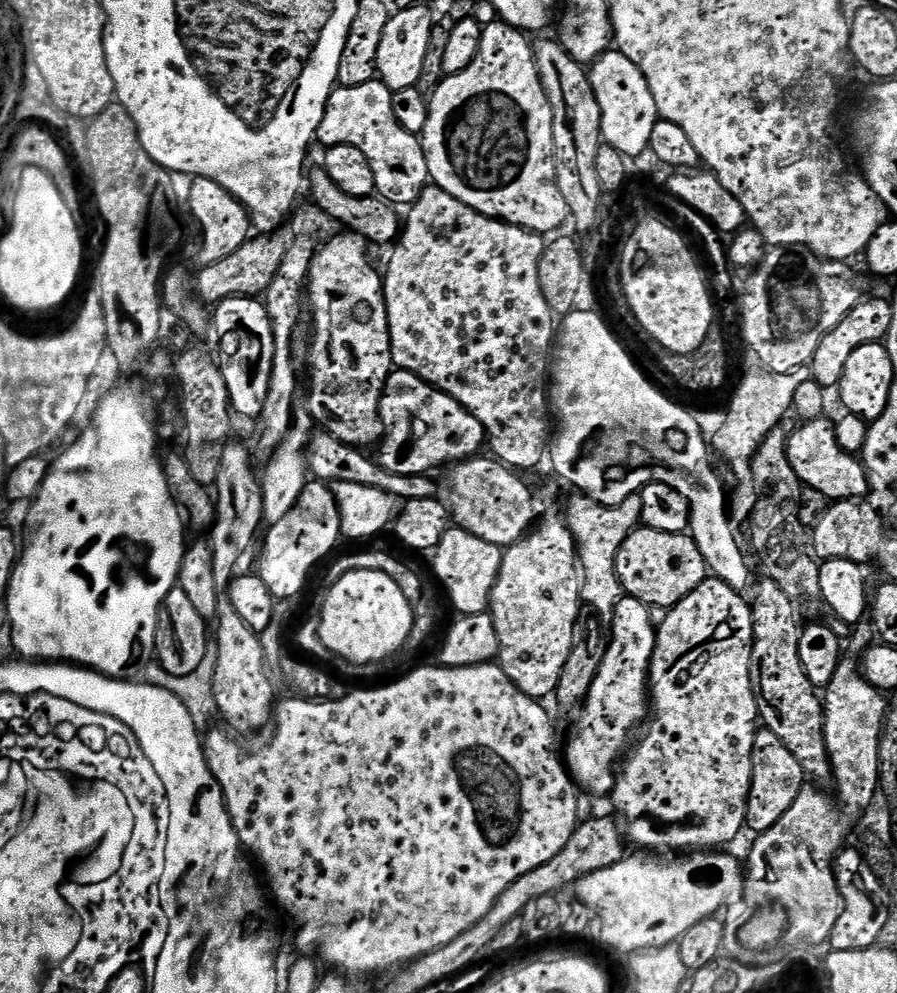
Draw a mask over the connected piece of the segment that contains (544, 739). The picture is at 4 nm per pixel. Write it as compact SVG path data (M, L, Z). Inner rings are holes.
M499 663L465 668L435 667L416 668L409 676L381 688L349 691L341 700L281 699L274 709L276 729L272 737L268 744L253 752L243 752L240 740L227 731L212 730L202 740L204 760L220 783L240 843L249 853L256 852L277 902L296 923L296 944L304 951L301 953L315 954L332 967L329 969L349 977L391 973L419 956L454 942L454 938L462 938L470 926L478 926L478 922L490 914L490 906L494 906L494 902L498 902L498 898L502 898L505 890L514 886L522 874L546 866L546 862L550 862L550 858L570 842L570 834L574 834L581 815L580 800L576 797L578 788L558 751L558 744L556 748L556 728L552 725L551 714L544 709L545 705L522 694L522 690L506 678Z

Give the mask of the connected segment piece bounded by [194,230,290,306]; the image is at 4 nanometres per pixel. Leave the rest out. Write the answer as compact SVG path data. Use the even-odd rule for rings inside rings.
M277 230L271 234L257 235L255 238L248 239L241 249L235 250L229 257L201 267L200 277L195 277L194 280L194 291L197 297L208 306L221 304L226 298L235 296L263 297L267 288L274 282L283 259L286 258L290 240L282 233L283 231Z

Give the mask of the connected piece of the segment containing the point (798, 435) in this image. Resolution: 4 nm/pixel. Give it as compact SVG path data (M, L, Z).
M819 418L801 423L800 426L800 429L796 428L791 433L787 448L790 464L803 487L818 490L818 494L826 494L830 502L867 497L867 492L870 492L868 472L853 453L838 446L833 421Z

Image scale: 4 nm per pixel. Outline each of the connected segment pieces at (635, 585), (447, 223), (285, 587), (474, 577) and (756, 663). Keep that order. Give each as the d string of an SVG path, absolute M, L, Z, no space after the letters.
M643 526L633 528L626 542L622 542L616 559L616 573L623 595L633 596L652 610L673 608L710 576L702 550L698 550L691 535L666 534Z
M429 186L429 187L426 187L426 188L424 188L424 189L423 189L423 190L422 190L422 194L421 194L421 195L420 195L420 196L419 196L419 197L418 197L418 198L417 198L417 199L416 199L416 201L415 201L415 202L413 202L413 204L412 204L412 205L411 205L411 206L410 206L410 207L409 207L409 208L408 208L408 209L407 209L407 212L408 212L408 220L407 220L407 216L406 216L406 223L405 223L405 224L404 224L404 225L403 225L403 228L402 228L402 235L401 235L401 236L400 236L400 237L399 237L399 240L398 240L398 243L397 243L397 244L396 244L396 245L395 245L395 247L393 247L393 248L392 248L392 249L391 249L391 251L392 251L392 250L393 250L393 252L392 252L392 257L390 257L390 258L389 258L389 260L388 260L388 269L386 269L386 270L385 270L385 269L383 269L383 272L382 272L382 279L383 279L383 282L384 282L384 301L385 301L385 302L386 302L386 314L387 314L387 315L388 315L388 325L389 325L389 326L390 326L390 342L391 342L391 343L392 343L392 362L393 362L393 365L395 365L395 367L396 367L396 368L397 368L397 369L399 369L399 371L401 371L401 372L409 372L409 373L410 373L410 374L414 374L414 375L415 375L415 376L417 376L417 377L418 377L418 378L422 378L422 379L423 379L423 380L425 380L425 381L426 381L426 383L427 383L427 384L432 384L432 385L433 385L433 386L435 386L435 388L437 388L437 389L438 389L438 390L442 390L442 391L443 391L443 392L445 392L445 393L446 393L446 394L450 394L450 398L454 398L454 399L455 399L455 400L456 400L456 401L457 401L457 402L458 402L458 403L459 403L459 404L461 404L461 405L462 405L462 406L463 406L463 407L464 407L464 408L465 408L465 409L466 409L466 410L470 410L470 414L474 414L474 418L478 418L478 422L482 422L482 426L483 426L483 427L484 427L484 435L485 435L485 437L487 437L487 440L486 440L486 444L487 444L487 447L488 447L488 448L489 448L489 449L490 449L490 448L491 448L491 447L492 447L492 452L493 452L493 453L492 453L492 452L491 452L491 455L492 455L492 456L493 456L493 457L495 457L495 459L496 459L496 460L497 460L497 461L499 461L499 463L501 463L501 464L503 464L503 465L505 465L505 466L507 466L507 467L509 467L509 468L511 468L511 469L513 469L513 470L522 470L522 469L520 469L520 468L536 468L536 467L538 467L538 466L539 466L539 464L540 464L540 463L542 463L542 462L543 462L543 460L544 460L544 463L545 463L545 460L546 460L546 453L547 453L547 452L548 452L548 451L549 451L549 448L550 448L550 432L549 432L549 436L548 436L548 412L549 412L549 416L550 416L550 361L551 361L551 359L552 359L552 357L553 357L553 355L554 355L554 337L555 337L555 336L556 336L556 335L557 335L557 332L558 332L558 328L557 328L557 325L556 325L556 324L555 324L555 323L554 323L554 317L553 317L553 315L552 315L552 311L551 311L551 310L550 310L550 306L546 306L546 298L542 298L542 290L541 290L541 289L540 289L540 283L539 283L539 282L538 282L538 264L539 264L539 262L540 262L540 259L541 259L541 258L542 258L542 254L543 254L543 253L544 253L544 246L545 246L545 243L546 243L546 240L545 240L545 237L544 237L544 236L543 236L543 235L541 235L541 233L538 233L538 232L528 232L528 231L527 231L527 230L525 230L525 229L524 229L524 228L519 228L519 227L518 227L518 226L514 226L514 225L513 225L513 224L506 224L506 223L504 223L504 221L503 221L503 220L494 220L494 219L492 219L492 217L490 217L490 216L483 216L483 214L481 214L481 213L480 213L480 212L476 212L476 211L474 211L474 209L472 209L472 208L471 208L471 207L470 207L470 206L466 206L466 205L465 205L465 204L463 204L463 203L462 203L462 202L458 202L458 198L454 198L454 197L453 197L453 196L451 196L451 195L450 195L450 194L446 194L446 190L442 190L442 189L441 189L441 188L438 188L438 187L435 187L435 186Z
M324 482L305 484L294 510L290 510L282 522L271 525L267 532L262 540L264 553L260 556L258 574L276 601L295 601L296 595L307 586L312 571L337 551L336 543L342 540L340 511L331 487Z
M452 526L438 542L431 557L432 568L440 579L442 587L448 591L448 600L457 609L459 615L482 614L488 612L492 603L494 584L498 582L498 572L502 570L502 558L505 549L494 546L494 542L485 542L466 530Z
M769 578L762 579L760 585L757 583L756 600L751 601L752 625L754 634L752 635L752 689L756 692L756 705L760 711L760 720L767 731L778 734L782 742L786 745L786 750L794 754L799 764L802 766L805 775L815 783L823 784L832 777L832 763L829 762L829 754L826 750L826 734L824 733L824 702L821 693L806 678L806 670L802 670L802 654L798 654L800 645L800 612L797 601L788 597Z

